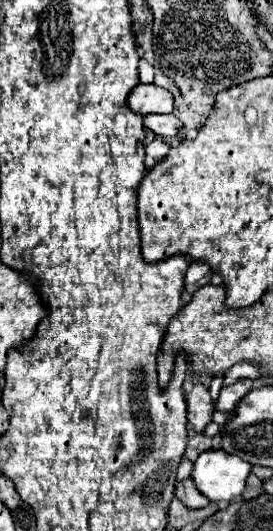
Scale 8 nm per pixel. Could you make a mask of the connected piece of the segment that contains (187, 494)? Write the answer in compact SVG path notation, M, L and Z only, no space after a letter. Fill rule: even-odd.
M185 478L185 480L177 482L175 498L179 498L187 508L205 508L209 504L209 500L199 494L199 490L195 488L191 478Z

